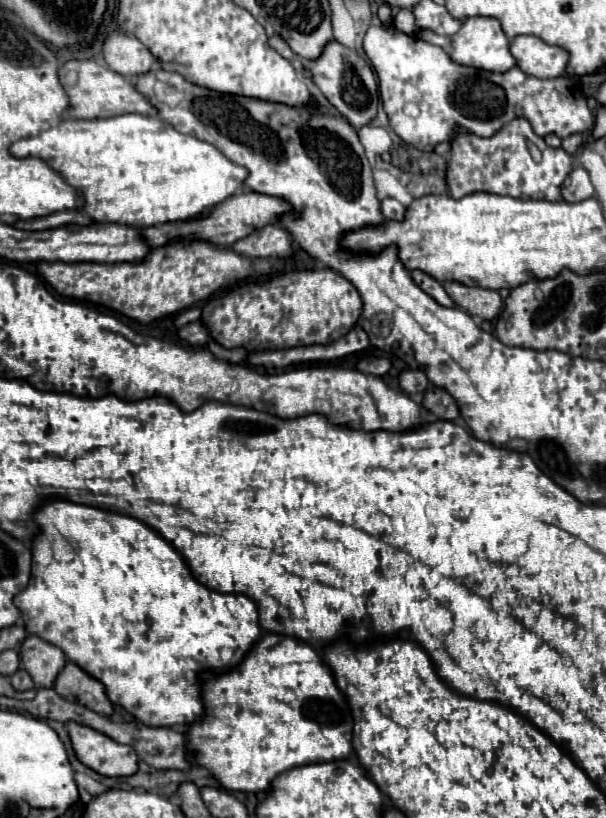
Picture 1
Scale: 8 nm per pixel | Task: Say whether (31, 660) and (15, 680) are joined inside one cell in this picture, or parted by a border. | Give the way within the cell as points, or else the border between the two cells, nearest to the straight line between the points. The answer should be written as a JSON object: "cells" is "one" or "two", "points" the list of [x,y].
{"cells":"two","points":[[21,667],[24,668],[24,670],[26,670],[26,672],[28,672],[28,674],[32,677],[35,689]]}

